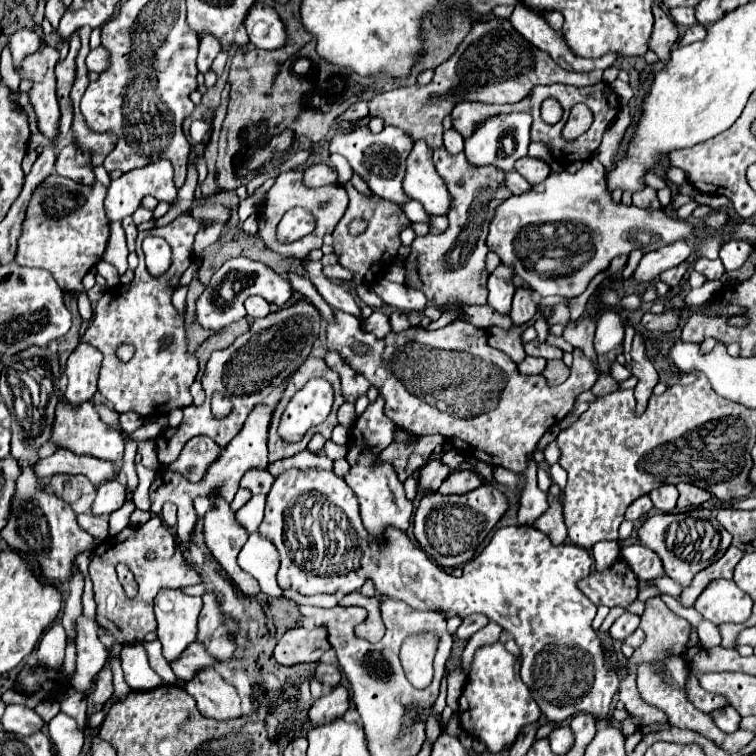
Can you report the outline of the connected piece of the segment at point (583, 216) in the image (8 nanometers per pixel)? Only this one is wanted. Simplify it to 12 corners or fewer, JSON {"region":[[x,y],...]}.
{"region":[[596,157],[498,207],[490,251],[540,297],[582,295],[614,257],[708,237],[614,203]]}

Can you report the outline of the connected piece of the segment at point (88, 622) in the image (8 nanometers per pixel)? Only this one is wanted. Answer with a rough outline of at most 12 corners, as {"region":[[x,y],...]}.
{"region":[[76,619],[76,673],[72,687],[88,693],[108,649],[94,619]]}

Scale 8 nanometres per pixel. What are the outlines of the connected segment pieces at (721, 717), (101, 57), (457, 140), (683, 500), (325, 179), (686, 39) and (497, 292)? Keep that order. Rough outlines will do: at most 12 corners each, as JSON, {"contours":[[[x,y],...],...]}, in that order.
{"contours":[[[732,707],[714,711],[716,725],[724,733],[740,729],[740,715]],[[92,49],[86,65],[96,73],[108,69],[108,51]],[[454,127],[444,131],[444,147],[450,153],[464,149],[464,137]],[[680,483],[678,509],[698,507],[712,497],[706,489]],[[318,163],[304,171],[304,183],[324,187],[338,183],[338,173]],[[696,23],[688,27],[680,45],[702,41],[706,27]],[[500,264],[488,279],[488,305],[508,313],[516,288],[512,266]]]}

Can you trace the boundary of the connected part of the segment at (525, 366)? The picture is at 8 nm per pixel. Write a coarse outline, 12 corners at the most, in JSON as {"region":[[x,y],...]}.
{"region":[[526,357],[518,363],[524,375],[540,375],[546,367],[542,357]]}

